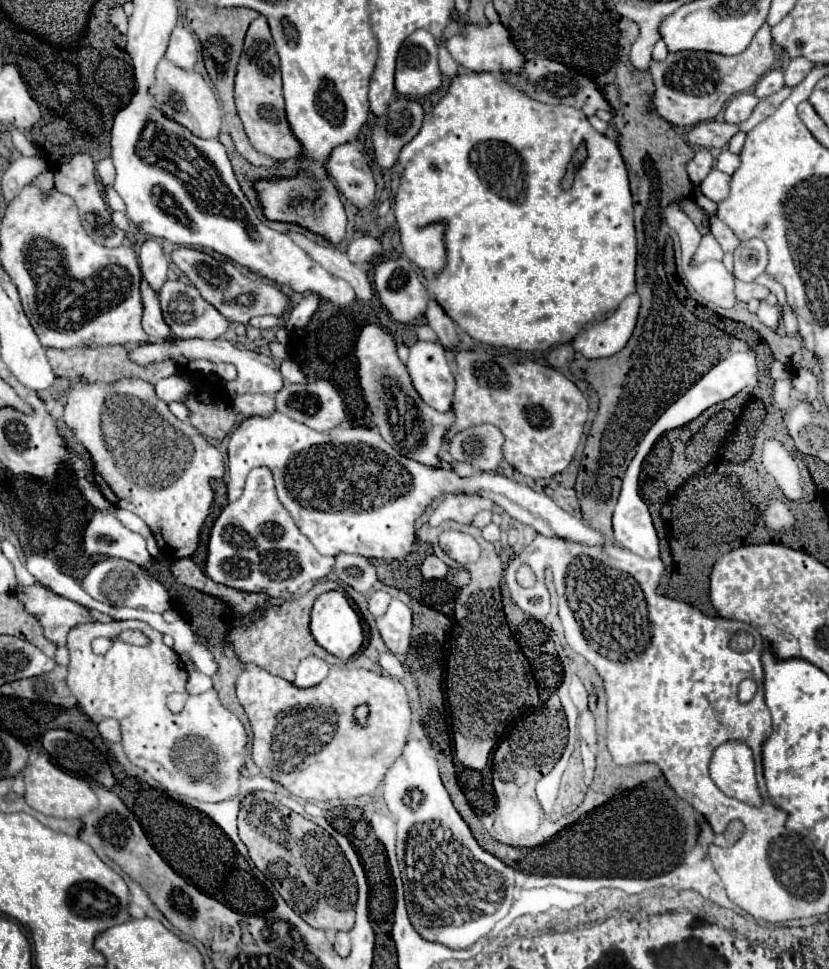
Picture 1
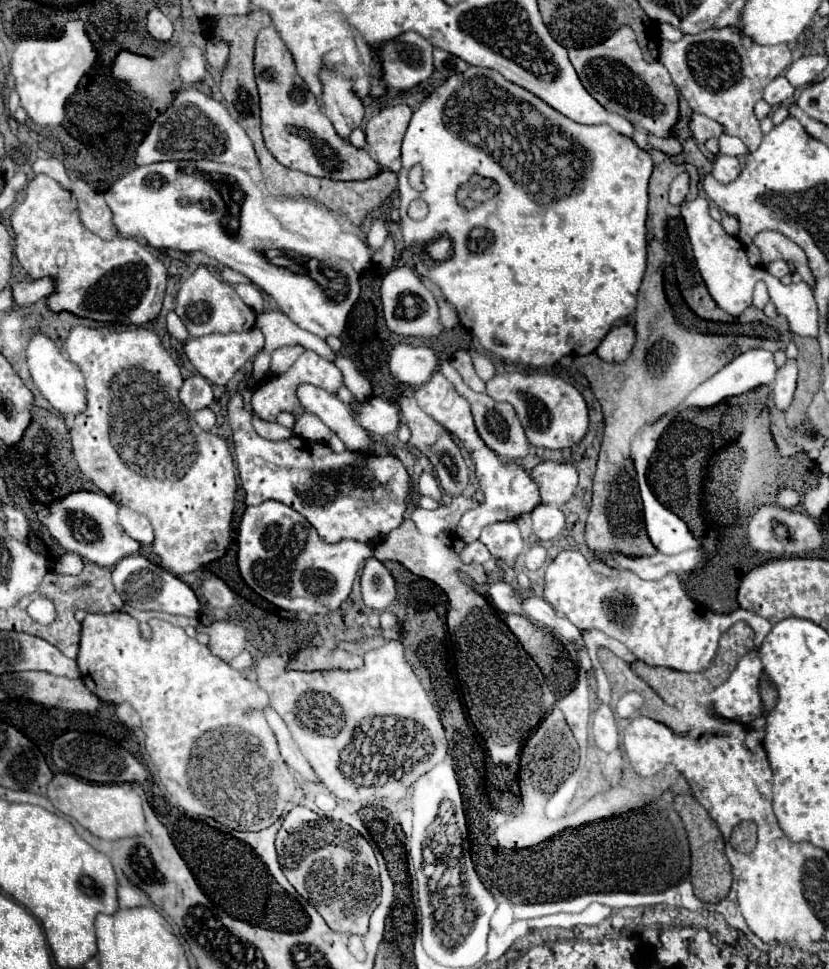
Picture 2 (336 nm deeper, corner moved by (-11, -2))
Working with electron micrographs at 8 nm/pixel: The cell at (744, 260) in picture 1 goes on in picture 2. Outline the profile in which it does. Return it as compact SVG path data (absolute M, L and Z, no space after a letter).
M773 260L771 264L765 264L765 270L771 272L775 278L783 278L783 276L789 272L785 260Z

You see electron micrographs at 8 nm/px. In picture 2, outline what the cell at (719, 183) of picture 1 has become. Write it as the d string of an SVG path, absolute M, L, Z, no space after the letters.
M717 156L711 174L721 184L729 184L739 176L739 172L741 172L741 166L739 166L737 158L733 158L733 156Z

